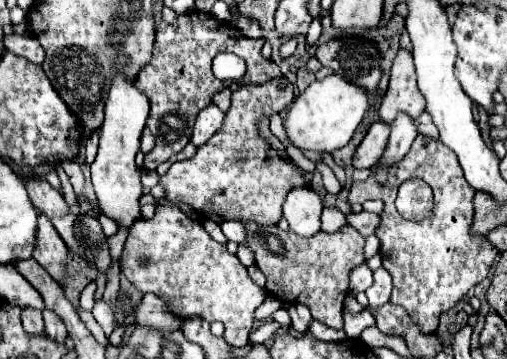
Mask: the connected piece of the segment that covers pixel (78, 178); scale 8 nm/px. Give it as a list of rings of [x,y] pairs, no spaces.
[[[67,160],[67,164],[63,166],[63,170],[67,172],[67,176],[69,176],[69,180],[71,180],[73,188],[75,188],[75,194],[81,194],[85,182],[83,182],[83,172],[81,172],[79,164],[73,162],[73,160]]]

